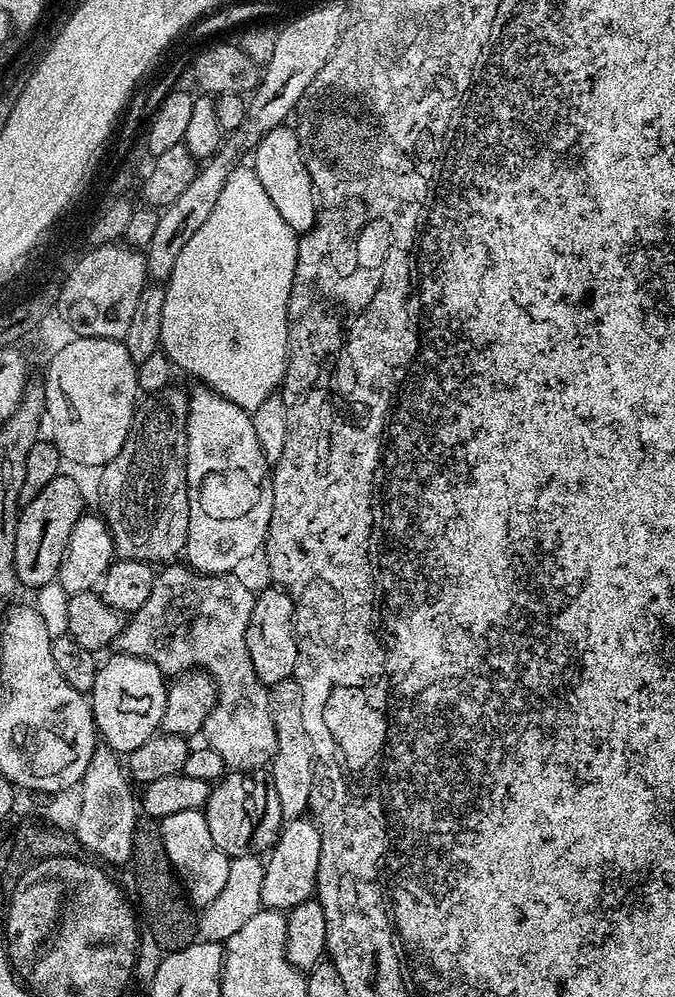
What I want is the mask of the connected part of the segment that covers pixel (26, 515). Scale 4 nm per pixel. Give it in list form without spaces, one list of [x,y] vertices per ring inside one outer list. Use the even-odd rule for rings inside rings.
[[[67,474],[55,476],[46,482],[38,495],[21,507],[18,535],[14,542],[14,570],[25,589],[38,590],[43,584],[53,583],[59,577],[70,534],[85,512],[80,484]]]

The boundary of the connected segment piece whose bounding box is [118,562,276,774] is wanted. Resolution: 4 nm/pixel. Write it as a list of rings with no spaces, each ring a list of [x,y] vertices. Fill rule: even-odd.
[[[172,562],[167,566],[159,569],[156,581],[154,582],[154,590],[150,590],[150,598],[146,598],[145,604],[138,611],[131,613],[127,617],[124,629],[120,631],[120,639],[118,641],[119,651],[126,656],[137,656],[143,660],[154,662],[154,666],[158,666],[158,670],[163,672],[165,677],[175,678],[184,675],[185,672],[199,670],[207,672],[216,684],[216,704],[210,710],[210,714],[204,723],[204,731],[202,733],[207,747],[218,750],[218,754],[222,754],[222,762],[225,769],[233,772],[255,773],[255,768],[260,768],[269,763],[272,757],[276,754],[276,731],[274,730],[274,718],[272,717],[272,697],[269,689],[258,678],[258,674],[254,674],[254,662],[250,662],[250,650],[246,650],[246,626],[250,622],[250,610],[254,610],[254,602],[256,596],[251,592],[242,581],[239,580],[239,575],[225,574],[222,576],[205,576],[202,572],[196,572],[189,568],[187,563]]]

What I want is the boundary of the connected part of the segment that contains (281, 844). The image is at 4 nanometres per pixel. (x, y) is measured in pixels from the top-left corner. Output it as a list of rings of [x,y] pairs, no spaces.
[[[303,815],[287,821],[280,830],[280,839],[272,845],[264,860],[263,907],[268,910],[287,910],[313,899],[321,854],[322,838],[315,820]]]

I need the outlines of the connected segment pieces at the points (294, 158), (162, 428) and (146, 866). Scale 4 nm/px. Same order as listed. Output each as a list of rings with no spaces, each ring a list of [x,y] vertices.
[[[281,126],[263,136],[251,153],[250,166],[258,174],[258,182],[262,182],[270,202],[274,202],[274,207],[278,209],[278,214],[282,214],[286,226],[290,226],[290,230],[297,234],[310,231],[316,224],[318,197],[300,153],[295,127]]]
[[[169,386],[141,399],[122,450],[99,469],[99,511],[108,524],[119,559],[164,566],[184,551],[190,526],[184,429],[188,424],[188,398],[187,391]]]
[[[140,818],[136,821],[136,829],[133,832],[132,859],[130,869],[132,868],[132,888],[136,891],[136,900],[134,896],[134,908],[142,921],[143,927],[148,927],[148,932],[152,935],[152,940],[161,948],[161,953],[167,954],[177,952],[186,946],[197,943],[198,940],[198,916],[194,911],[194,905],[188,899],[187,892],[184,891],[184,885],[180,883],[180,878],[173,868],[170,858],[166,854],[164,845],[164,832],[161,825],[151,818]]]

